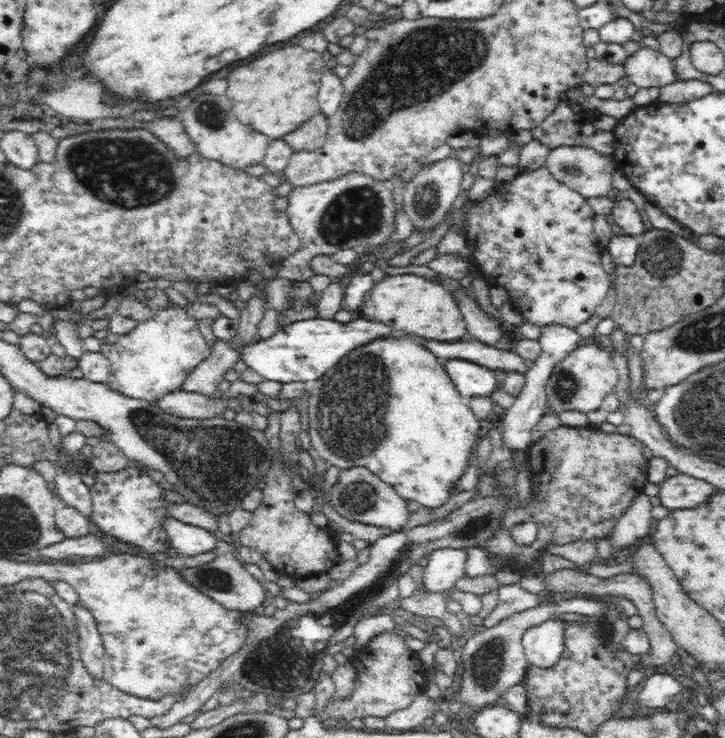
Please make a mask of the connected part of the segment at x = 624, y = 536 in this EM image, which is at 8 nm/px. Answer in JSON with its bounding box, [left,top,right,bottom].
[611,492,653,550]

